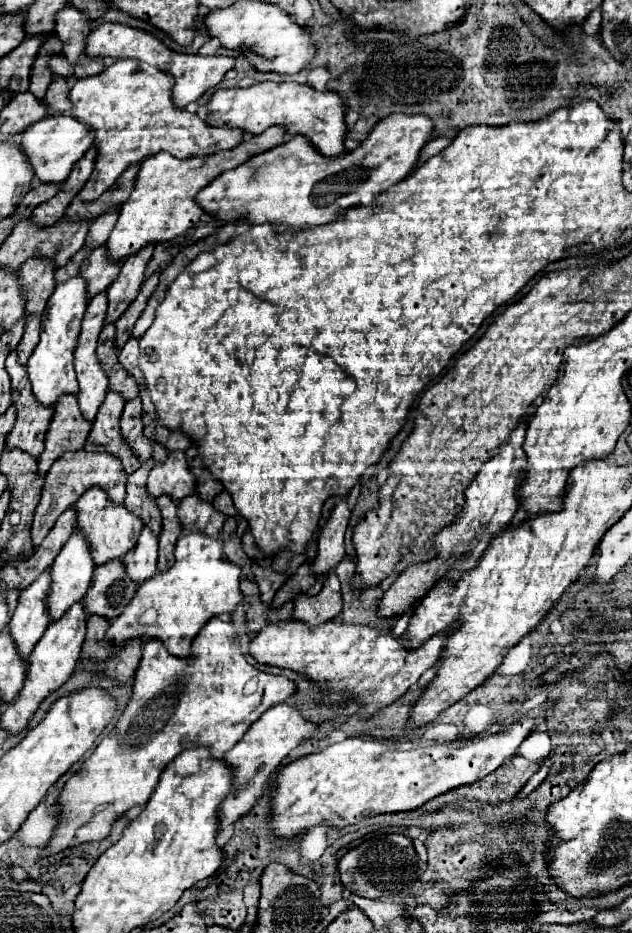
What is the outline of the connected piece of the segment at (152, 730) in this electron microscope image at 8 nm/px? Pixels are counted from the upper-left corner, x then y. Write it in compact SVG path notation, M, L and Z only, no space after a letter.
M220 618L208 620L208 624L204 624L204 628L192 642L192 654L186 658L172 656L168 650L164 650L164 644L158 642L156 638L146 640L144 654L134 676L132 698L124 708L124 714L116 722L116 728L106 738L102 738L92 756L84 760L80 772L72 774L72 778L66 782L58 798L62 818L48 842L46 854L60 852L68 846L76 846L90 840L102 840L102 836L108 836L112 822L122 812L128 812L132 806L144 804L150 798L160 780L162 770L180 752L192 746L210 746L212 756L222 758L238 740L242 740L244 732L268 708L286 702L294 692L296 684L290 678L280 674L268 674L248 664L248 660L240 650L240 640L232 620L226 622Z

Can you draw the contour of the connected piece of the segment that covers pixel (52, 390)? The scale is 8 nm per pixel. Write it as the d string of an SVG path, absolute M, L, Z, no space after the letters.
M80 274L72 276L66 282L56 284L56 290L48 300L46 316L42 322L40 342L34 348L34 352L26 364L28 378L32 382L32 392L34 392L36 400L40 400L40 404L44 404L44 406L54 406L58 396L62 396L66 392L68 394L78 392L78 380L76 380L76 370L74 370L74 350L78 344L80 324L82 324L82 316L88 308L88 302L90 302L88 284Z

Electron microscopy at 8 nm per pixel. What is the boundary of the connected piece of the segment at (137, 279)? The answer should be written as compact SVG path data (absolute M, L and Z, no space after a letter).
M146 244L144 248L140 248L140 252L124 260L120 276L108 288L106 322L116 322L122 316L122 312L130 306L130 302L136 298L138 288L144 280L146 266L152 258L152 252L154 252L154 244Z

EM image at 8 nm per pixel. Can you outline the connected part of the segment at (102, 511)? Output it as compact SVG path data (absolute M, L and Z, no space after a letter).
M90 488L88 492L84 492L84 496L80 496L74 506L78 510L78 530L82 530L86 540L90 542L94 564L122 558L130 548L134 548L140 530L144 528L144 522L138 520L134 512L128 512L128 508L124 508L122 504L112 504L112 500L108 500L108 494L102 488Z

